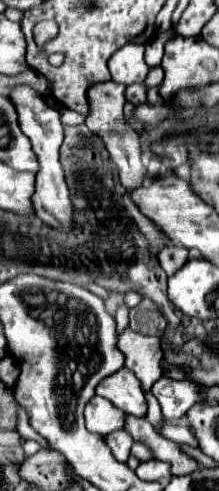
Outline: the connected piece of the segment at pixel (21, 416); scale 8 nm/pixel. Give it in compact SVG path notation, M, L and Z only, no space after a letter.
M18 404L18 424L17 424L17 431L20 433L20 435L28 440L28 439L33 439L44 448L44 450L52 450L52 446L48 446L42 438L40 438L40 435L31 427L30 422L29 422L29 417L24 409L23 406Z

